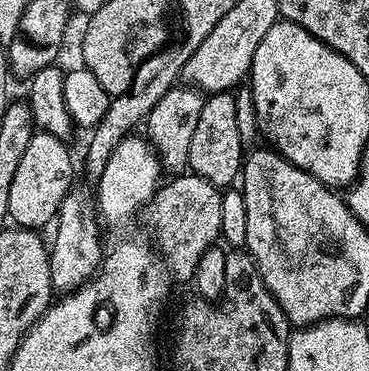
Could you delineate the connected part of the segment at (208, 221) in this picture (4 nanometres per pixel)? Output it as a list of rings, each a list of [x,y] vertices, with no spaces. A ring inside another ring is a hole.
[[[191,171],[182,172],[169,180],[166,180],[149,200],[143,210],[143,218],[145,217],[150,231],[153,232],[152,240],[156,248],[169,266],[172,280],[189,283],[195,275],[195,267],[199,267],[199,259],[203,259],[203,251],[218,244],[221,236],[219,219],[222,190]]]

